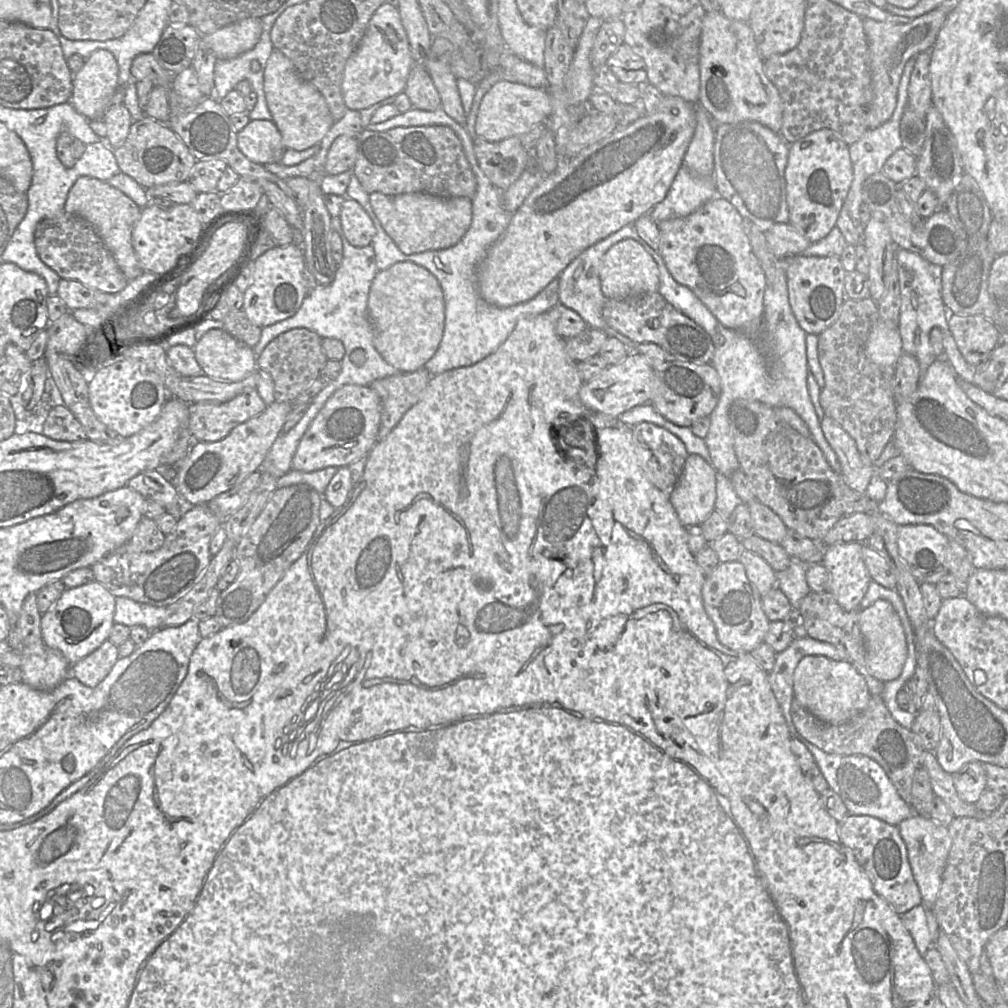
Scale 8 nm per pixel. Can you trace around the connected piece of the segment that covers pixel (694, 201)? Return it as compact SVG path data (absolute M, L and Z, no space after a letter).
M684 165L678 170L665 198L648 215L657 223L686 217L717 196L712 178L693 176Z

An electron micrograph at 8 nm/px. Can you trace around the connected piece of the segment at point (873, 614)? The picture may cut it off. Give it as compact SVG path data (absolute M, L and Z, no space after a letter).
M883 599L860 610L859 627L864 639L866 667L869 673L879 681L896 679L903 669L907 658L907 643L900 618L892 604Z

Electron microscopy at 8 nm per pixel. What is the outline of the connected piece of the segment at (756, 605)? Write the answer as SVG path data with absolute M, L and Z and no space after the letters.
M739 560L720 562L706 575L702 587L703 605L722 645L737 652L749 653L764 641L770 621L763 611L761 598Z

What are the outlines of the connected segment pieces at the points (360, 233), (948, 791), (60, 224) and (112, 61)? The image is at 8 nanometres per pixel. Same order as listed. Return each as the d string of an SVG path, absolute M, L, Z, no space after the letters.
M345 198L339 218L342 232L352 246L371 245L376 229L372 219L359 202Z
M923 750L920 766L929 775L934 795L945 802L955 817L976 817L983 814L978 811L975 804L964 802L959 798L953 783L953 775L942 769L934 752Z
M64 212L39 222L35 230L35 246L40 259L61 279L76 280L104 293L118 293L128 283L92 225L77 215Z
M95 50L72 80L69 102L88 120L103 119L119 87L119 67L114 55Z

